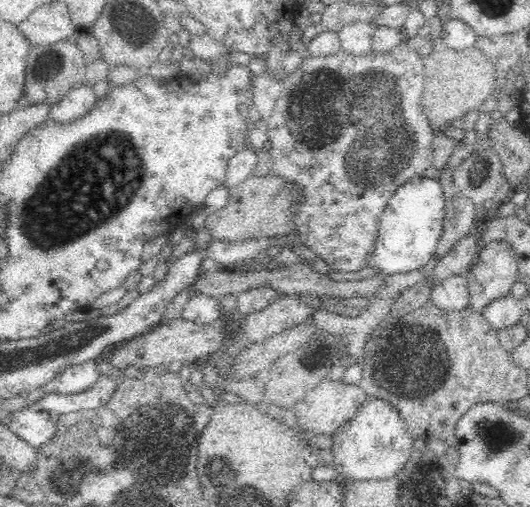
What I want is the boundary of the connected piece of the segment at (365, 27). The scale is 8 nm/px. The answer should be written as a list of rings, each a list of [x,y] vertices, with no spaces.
[[[373,22],[348,23],[338,32],[341,51],[353,55],[371,53],[376,28]]]

